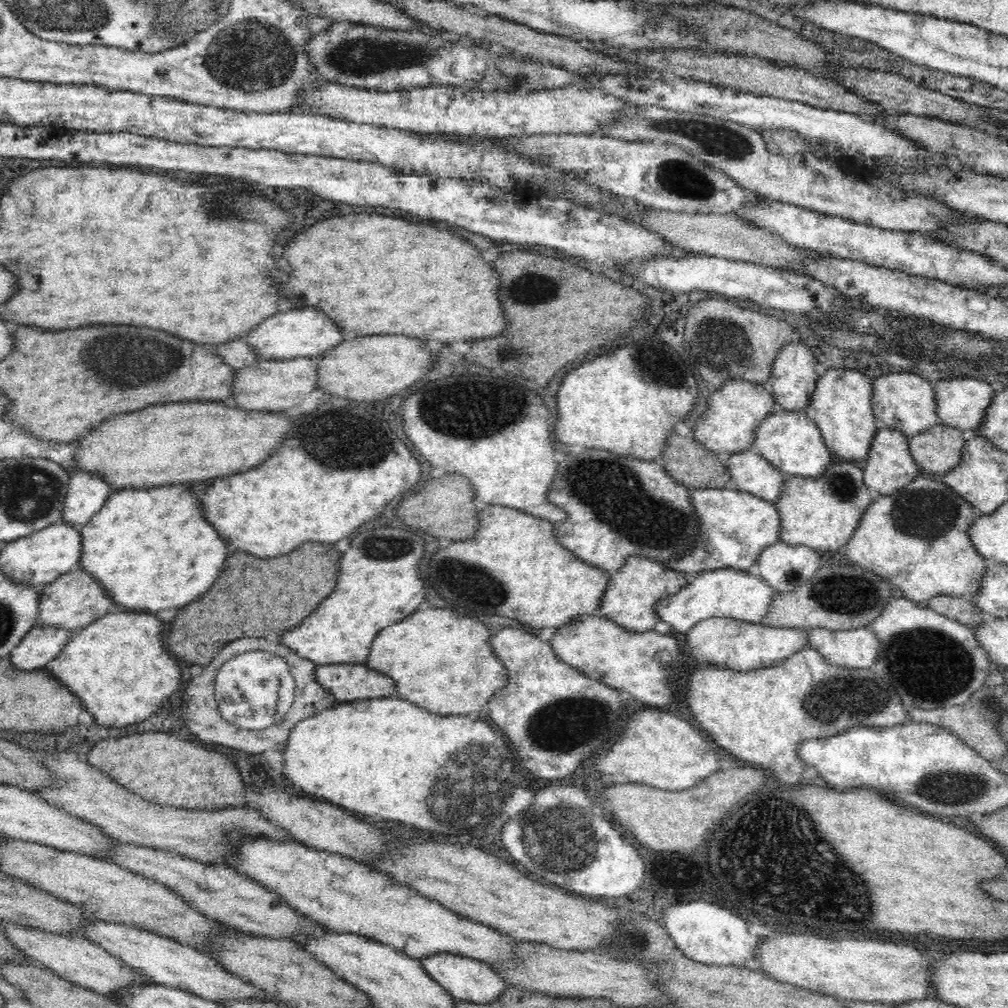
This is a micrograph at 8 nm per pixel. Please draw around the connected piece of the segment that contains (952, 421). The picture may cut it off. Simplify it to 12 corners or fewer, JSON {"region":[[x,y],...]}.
{"region":[[974,378],[939,380],[941,424],[976,436],[996,394]]}

